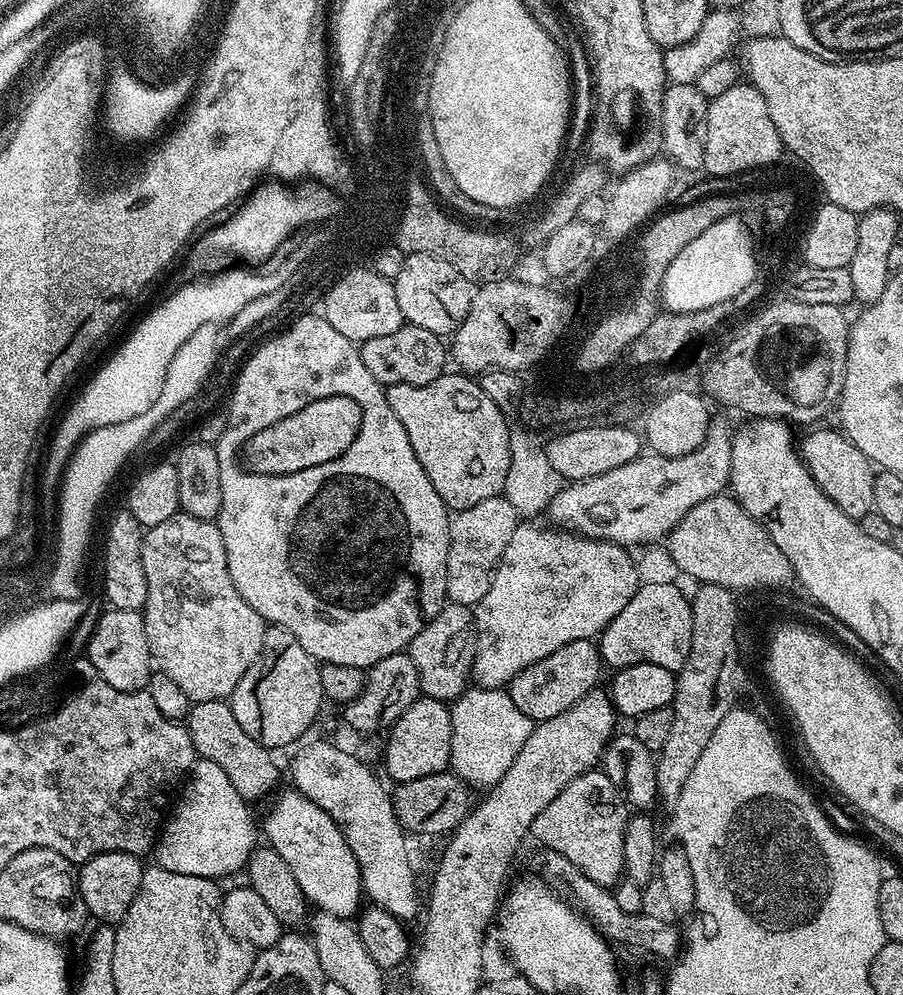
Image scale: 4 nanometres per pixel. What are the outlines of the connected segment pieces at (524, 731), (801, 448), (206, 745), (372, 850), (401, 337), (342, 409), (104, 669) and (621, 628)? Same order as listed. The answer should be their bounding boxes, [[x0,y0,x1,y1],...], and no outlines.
[[451,687,534,790],[798,426,877,522],[186,700,280,802],[292,740,422,922],[358,323,446,388],[243,396,360,476],[86,608,154,692],[598,584,690,673]]

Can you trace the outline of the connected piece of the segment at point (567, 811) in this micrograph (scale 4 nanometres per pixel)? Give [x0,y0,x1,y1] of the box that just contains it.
[531,770,630,889]

